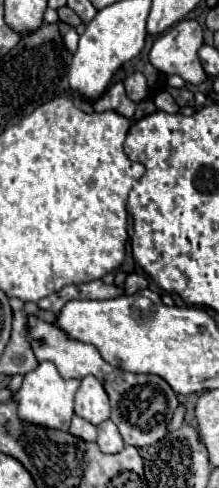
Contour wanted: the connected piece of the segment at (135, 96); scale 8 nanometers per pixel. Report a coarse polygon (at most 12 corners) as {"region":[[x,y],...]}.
{"region":[[142,72],[124,80],[126,94],[132,102],[148,96],[148,82]]}

